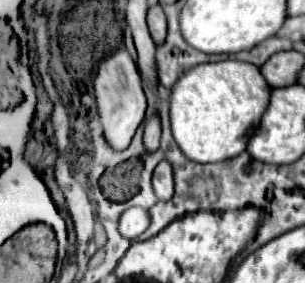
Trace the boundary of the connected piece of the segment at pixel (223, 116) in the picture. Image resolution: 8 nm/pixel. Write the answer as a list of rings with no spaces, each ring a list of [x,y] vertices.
[[[219,61],[201,63],[187,69],[169,97],[169,117],[173,139],[187,159],[195,163],[217,163],[237,157],[245,151],[251,129],[259,125],[259,119],[269,101],[269,85],[259,69],[243,61]]]

